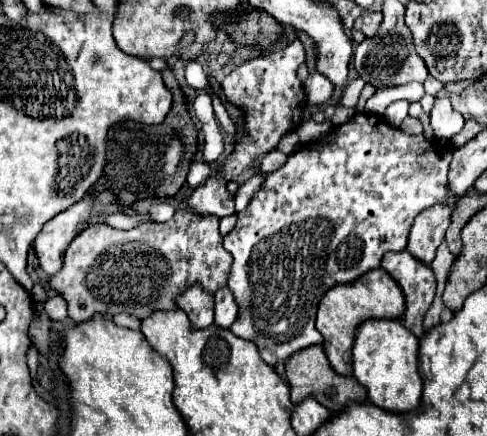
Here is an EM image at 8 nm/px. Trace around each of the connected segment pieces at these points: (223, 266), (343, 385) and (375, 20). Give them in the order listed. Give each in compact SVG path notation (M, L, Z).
M178 209L170 221L158 225L140 225L128 231L114 229L106 223L90 225L76 237L66 251L64 269L50 279L50 287L56 289L68 301L68 315L76 323L84 323L94 315L126 313L136 319L146 319L156 311L174 311L176 297L192 285L202 285L210 295L226 287L232 267L232 255L222 247L222 233L218 229L220 217L200 215L192 209Z
M312 345L292 355L292 359L286 361L286 379L290 385L290 397L294 405L302 403L306 397L312 397L332 413L342 413L348 407L348 403L366 403L368 399L366 389L354 377L340 377L330 367L322 345Z
M364 11L364 15L360 15L354 23L354 27L358 31L362 31L366 37L376 37L380 25L382 25L382 13L380 11Z

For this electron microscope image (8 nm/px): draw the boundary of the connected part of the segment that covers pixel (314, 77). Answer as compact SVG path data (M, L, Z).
M312 73L304 83L304 91L308 105L326 105L334 95L334 85L324 75Z

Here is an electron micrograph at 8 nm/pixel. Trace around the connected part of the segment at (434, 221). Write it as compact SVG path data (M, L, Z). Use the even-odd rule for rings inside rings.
M432 205L424 209L410 229L406 251L422 263L430 265L436 257L438 245L444 241L444 233L450 225L450 215L450 205Z

